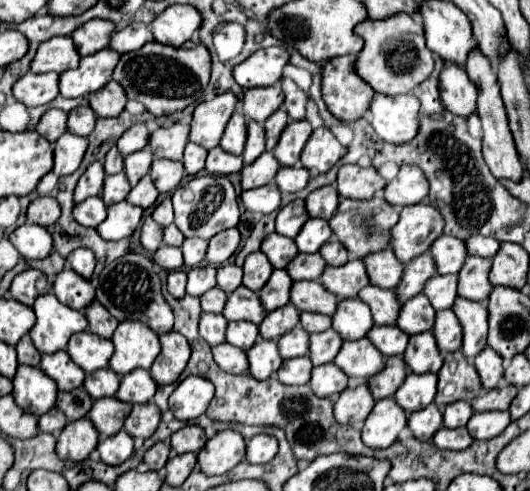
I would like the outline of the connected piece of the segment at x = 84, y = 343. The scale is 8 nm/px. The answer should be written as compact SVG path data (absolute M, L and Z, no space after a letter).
M77 332L69 340L67 354L81 370L89 374L109 364L109 356L113 354L113 344L91 332Z

